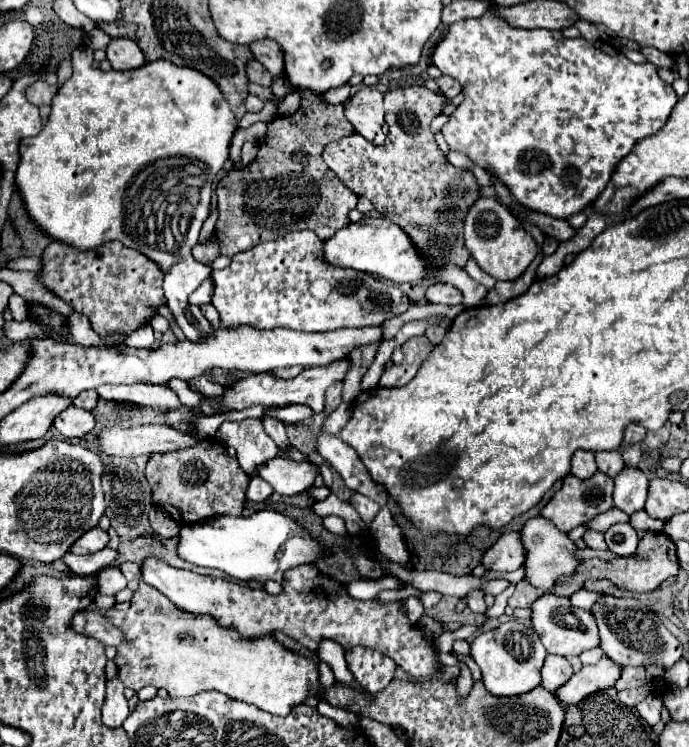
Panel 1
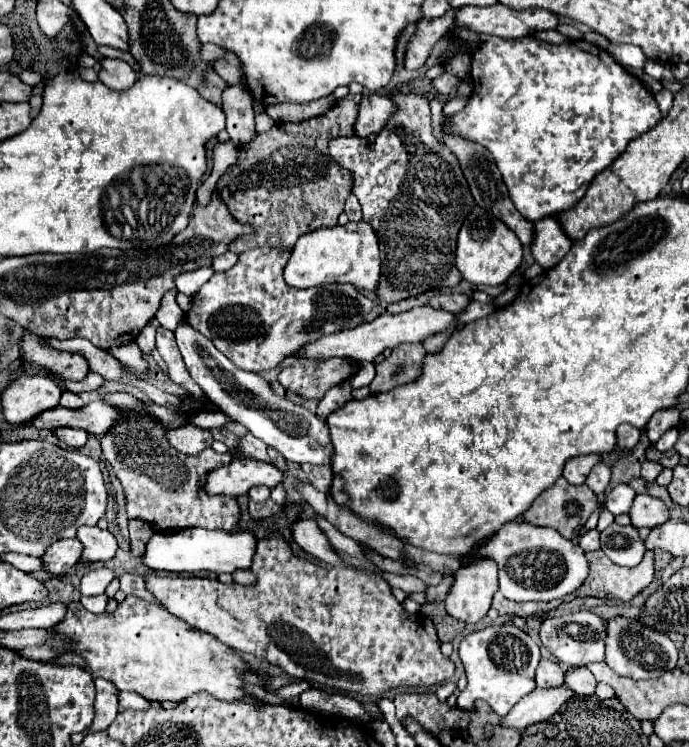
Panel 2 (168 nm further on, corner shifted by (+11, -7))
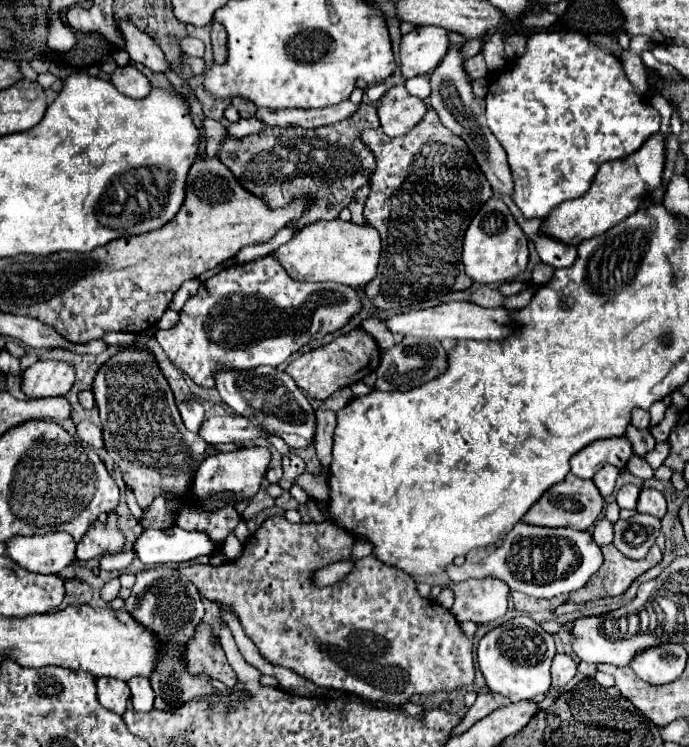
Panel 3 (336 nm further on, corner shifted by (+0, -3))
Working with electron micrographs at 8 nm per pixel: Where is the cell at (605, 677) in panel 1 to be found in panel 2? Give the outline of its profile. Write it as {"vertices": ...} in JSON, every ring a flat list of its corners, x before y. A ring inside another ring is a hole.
{"vertices":[[565,685,553,689,535,689,533,693,525,695,519,703,515,703,505,717,501,717,501,727,523,731,533,723,549,719,549,715,559,711,559,707,571,697,573,691,569,691]]}

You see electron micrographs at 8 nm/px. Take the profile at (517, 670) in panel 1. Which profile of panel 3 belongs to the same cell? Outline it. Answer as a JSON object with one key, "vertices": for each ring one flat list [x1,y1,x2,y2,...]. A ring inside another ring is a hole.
{"vertices":[[528,615,514,617,504,625,486,633,478,643,478,665,486,679,486,685,512,703,522,699,536,699,550,689,550,663,556,655,554,637,542,631,542,627]]}

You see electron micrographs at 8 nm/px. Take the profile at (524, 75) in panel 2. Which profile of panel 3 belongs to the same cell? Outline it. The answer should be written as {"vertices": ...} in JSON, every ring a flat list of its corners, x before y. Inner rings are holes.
{"vertices":[[576,31,534,33,528,39,526,53,490,77,484,101,488,127,508,153,514,177,512,201,526,219,544,219,556,205,582,197,604,161,628,157,660,129,660,113,652,107,648,95,634,89,618,57,592,45]]}

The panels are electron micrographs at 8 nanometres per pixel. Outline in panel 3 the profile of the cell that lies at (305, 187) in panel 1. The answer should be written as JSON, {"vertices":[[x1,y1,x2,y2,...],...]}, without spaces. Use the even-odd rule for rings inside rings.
{"vertices":[[360,103,358,113,336,125,336,145,330,139,320,137,318,129,304,127,268,127,258,135,242,139,228,137,222,143,220,161,234,173,240,185,262,199,270,209,286,207,288,203,302,199,310,201,304,215,292,221,288,227,298,235,306,225,320,219,336,219,344,207,352,201,358,187,368,183,368,173,374,171,374,155,360,143,360,131,378,127,378,115,374,105]]}

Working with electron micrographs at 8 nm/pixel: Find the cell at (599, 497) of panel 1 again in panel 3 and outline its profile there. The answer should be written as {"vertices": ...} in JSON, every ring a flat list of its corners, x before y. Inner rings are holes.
{"vertices":[[568,473,564,481,550,487,540,497,540,501,536,501,536,505,522,517,522,521,542,527,572,527,576,531,588,531,600,517,602,509,604,509,604,499,600,491,594,487,594,481,584,481]]}

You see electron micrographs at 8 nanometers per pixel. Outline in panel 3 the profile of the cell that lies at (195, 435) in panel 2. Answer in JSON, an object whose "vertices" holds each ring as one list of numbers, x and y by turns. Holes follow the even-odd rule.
{"vertices":[[222,415,222,417,210,417,206,419,200,429,198,435,208,443,208,445,218,445,218,443,234,443,234,441,246,441,246,439,256,439,266,435,264,429,252,425,248,419,244,417,230,417,230,415]]}

